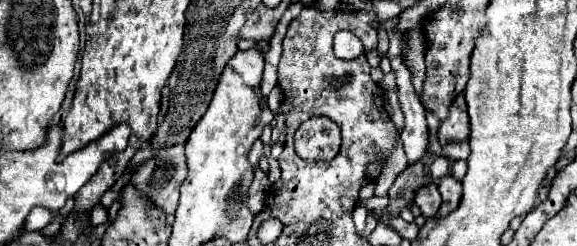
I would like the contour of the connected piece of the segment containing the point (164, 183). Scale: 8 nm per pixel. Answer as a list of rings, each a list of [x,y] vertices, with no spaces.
[[[170,146],[158,150],[158,154],[144,162],[136,174],[132,176],[130,184],[142,190],[164,214],[174,214],[180,196],[180,184],[188,174],[184,146]]]

